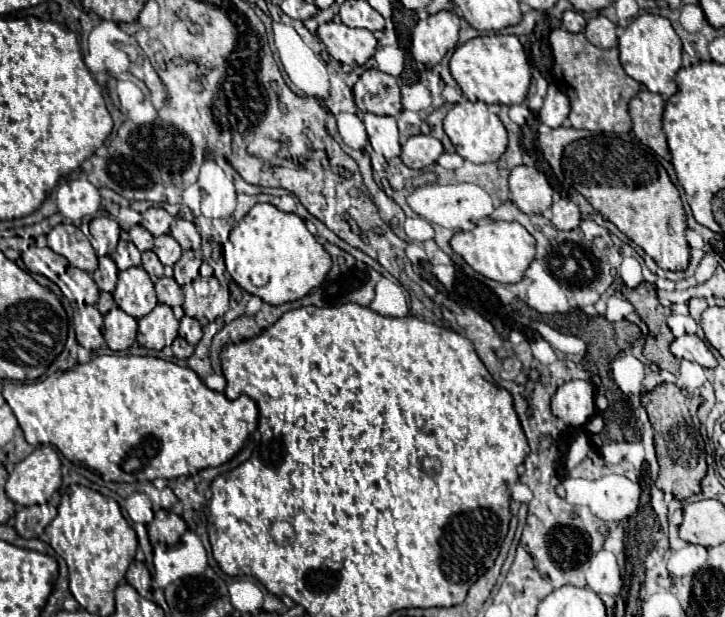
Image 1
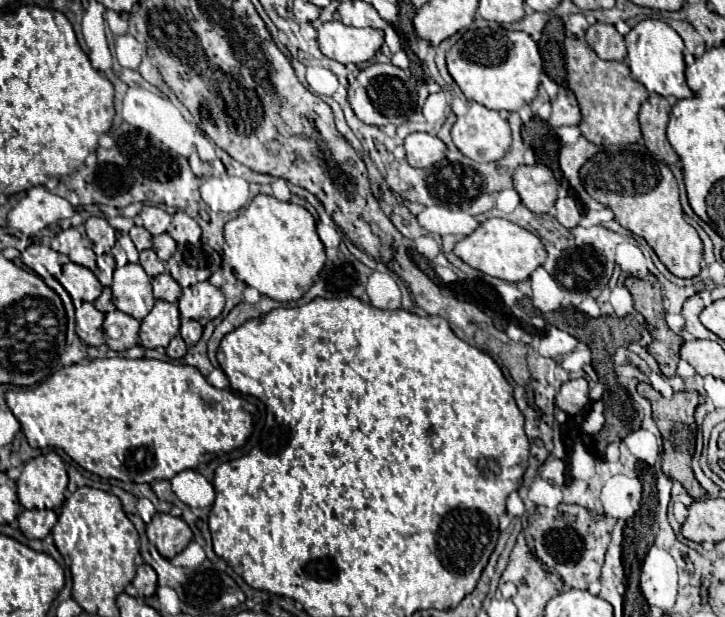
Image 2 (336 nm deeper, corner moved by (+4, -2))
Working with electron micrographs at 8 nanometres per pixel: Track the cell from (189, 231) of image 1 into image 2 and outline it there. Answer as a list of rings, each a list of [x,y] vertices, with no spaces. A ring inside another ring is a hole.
[[[176,212],[172,216],[168,234],[182,246],[196,246],[200,244],[202,230],[196,220],[188,218],[184,212]]]

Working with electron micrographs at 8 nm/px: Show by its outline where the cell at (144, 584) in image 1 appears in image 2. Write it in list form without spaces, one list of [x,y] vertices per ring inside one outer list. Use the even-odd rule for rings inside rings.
[[[140,564],[136,570],[136,578],[132,582],[142,596],[152,596],[156,590],[156,572],[148,564]]]

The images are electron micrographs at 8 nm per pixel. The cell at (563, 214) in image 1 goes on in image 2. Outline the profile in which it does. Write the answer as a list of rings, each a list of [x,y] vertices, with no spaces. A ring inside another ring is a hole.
[[[560,196],[560,198],[556,200],[554,216],[556,216],[556,220],[558,220],[562,226],[566,226],[566,228],[578,226],[578,222],[580,222],[580,210],[578,210],[576,200],[570,198],[570,196]]]

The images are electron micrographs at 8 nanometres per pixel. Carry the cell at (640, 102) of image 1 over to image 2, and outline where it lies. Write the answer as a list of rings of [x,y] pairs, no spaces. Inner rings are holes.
[[[650,94],[650,98],[640,108],[640,128],[648,152],[664,164],[676,164],[678,156],[666,140],[670,102],[660,94]]]

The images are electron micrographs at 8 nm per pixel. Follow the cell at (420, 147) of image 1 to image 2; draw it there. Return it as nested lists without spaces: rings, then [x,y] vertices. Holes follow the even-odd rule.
[[[412,132],[404,140],[406,160],[414,168],[428,168],[446,156],[446,144],[426,132]]]

